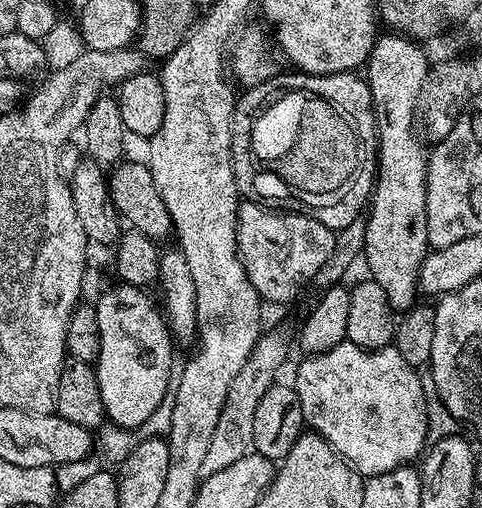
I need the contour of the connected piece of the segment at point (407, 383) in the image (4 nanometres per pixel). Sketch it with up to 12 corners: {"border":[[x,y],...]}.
{"border":[[345,341],[296,367],[305,424],[359,475],[421,458],[421,372]]}

